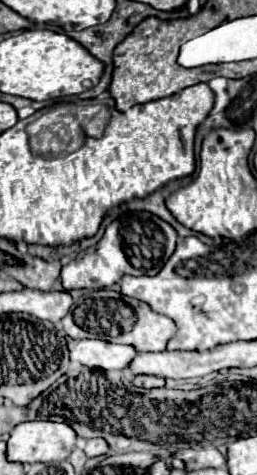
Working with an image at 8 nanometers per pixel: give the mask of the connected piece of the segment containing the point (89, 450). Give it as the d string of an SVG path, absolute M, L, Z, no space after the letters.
M90 439L86 441L86 447L84 447L84 453L88 457L98 457L98 455L106 455L110 451L108 443L104 439Z

